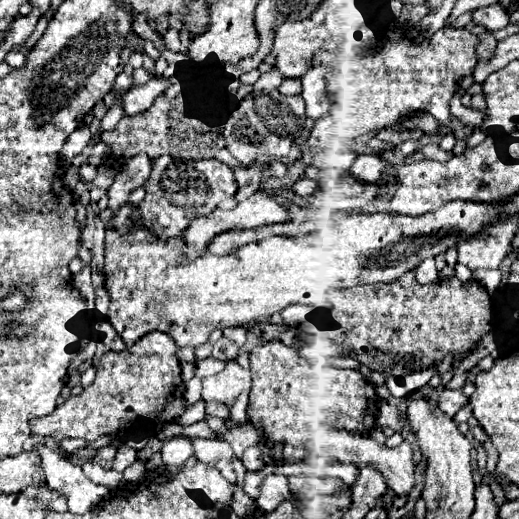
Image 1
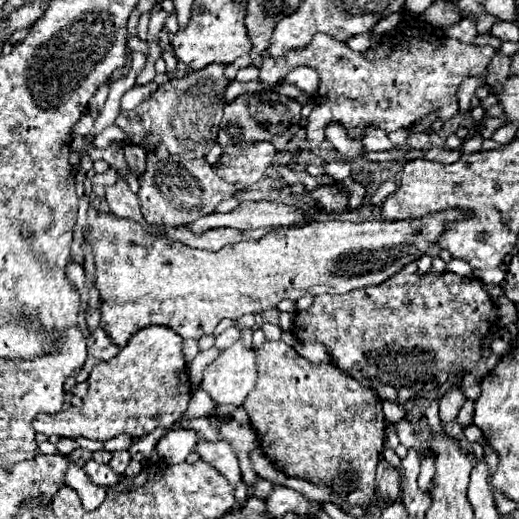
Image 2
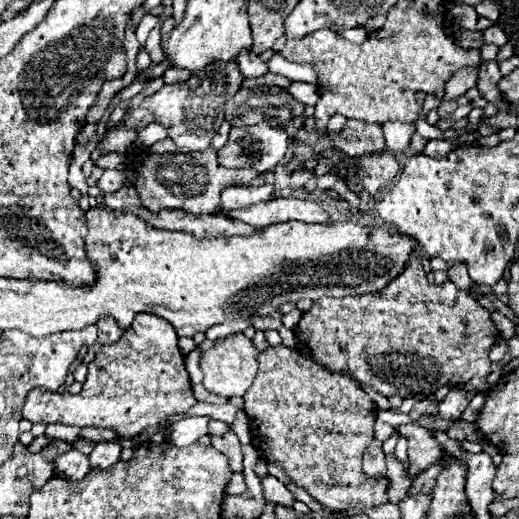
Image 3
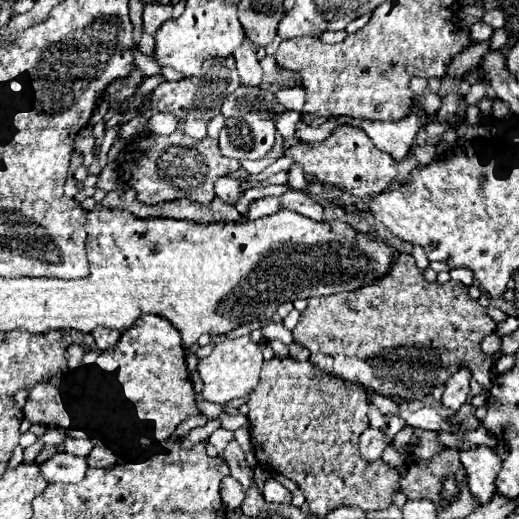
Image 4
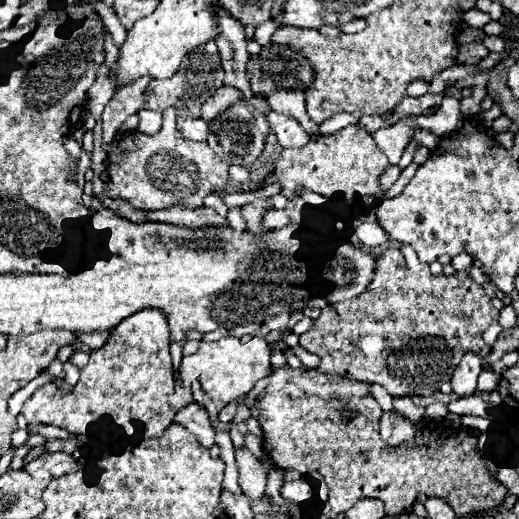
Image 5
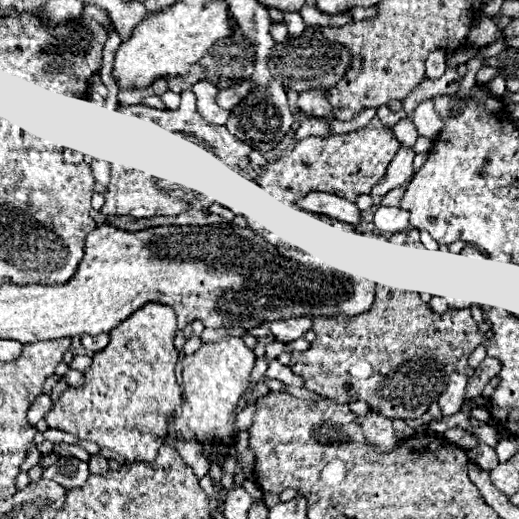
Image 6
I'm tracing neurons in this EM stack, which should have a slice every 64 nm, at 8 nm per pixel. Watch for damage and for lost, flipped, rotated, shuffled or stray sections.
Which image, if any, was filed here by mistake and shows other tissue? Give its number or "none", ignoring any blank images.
none

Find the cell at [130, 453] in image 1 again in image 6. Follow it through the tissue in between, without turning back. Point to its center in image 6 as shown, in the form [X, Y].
[97, 464]

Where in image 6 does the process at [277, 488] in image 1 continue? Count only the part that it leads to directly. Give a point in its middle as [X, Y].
[289, 517]

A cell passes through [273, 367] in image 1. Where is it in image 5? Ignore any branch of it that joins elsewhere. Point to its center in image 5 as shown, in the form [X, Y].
[316, 422]

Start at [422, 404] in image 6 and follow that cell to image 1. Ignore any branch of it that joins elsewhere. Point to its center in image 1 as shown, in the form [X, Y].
[397, 328]

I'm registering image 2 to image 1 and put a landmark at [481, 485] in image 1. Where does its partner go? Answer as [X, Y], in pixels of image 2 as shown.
[479, 495]

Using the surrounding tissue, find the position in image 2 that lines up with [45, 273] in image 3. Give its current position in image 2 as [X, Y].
[28, 292]

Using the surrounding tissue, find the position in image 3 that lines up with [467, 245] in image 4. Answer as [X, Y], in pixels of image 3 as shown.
[459, 234]

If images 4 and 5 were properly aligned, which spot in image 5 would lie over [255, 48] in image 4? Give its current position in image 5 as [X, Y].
[241, 40]

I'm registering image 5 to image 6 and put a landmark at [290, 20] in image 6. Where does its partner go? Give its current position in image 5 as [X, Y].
[260, 24]

